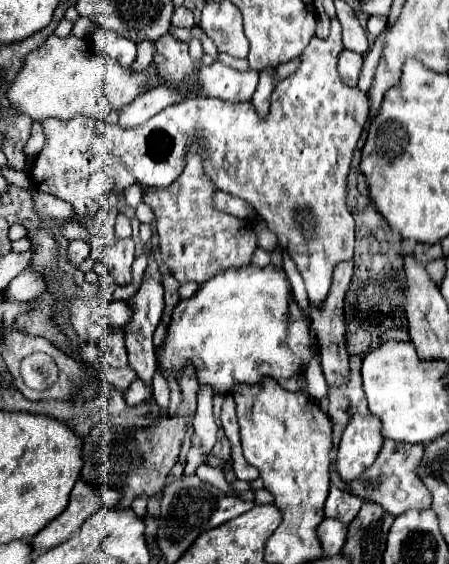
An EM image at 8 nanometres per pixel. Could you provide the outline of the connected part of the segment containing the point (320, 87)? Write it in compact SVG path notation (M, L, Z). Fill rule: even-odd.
M332 18L328 38L312 38L302 54L298 70L274 88L270 114L266 118L258 118L258 112L248 102L242 106L226 106L226 102L218 102L218 98L188 98L182 104L170 106L170 110L162 110L148 122L134 128L94 122L86 116L76 116L66 122L44 120L42 128L46 142L34 158L30 170L32 184L40 192L72 204L76 216L94 216L114 190L114 178L110 170L112 160L118 160L132 174L136 174L138 184L144 188L168 188L182 174L186 166L186 154L192 142L198 140L200 148L196 152L202 156L205 172L216 190L246 200L256 210L256 214L266 220L268 228L278 236L280 244L288 248L292 260L296 262L310 302L320 304L330 290L334 266L342 260L350 260L354 254L354 218L346 204L346 178L350 174L356 142L368 118L366 94L358 88L342 84L338 78L336 62L342 50L342 28L338 18Z

